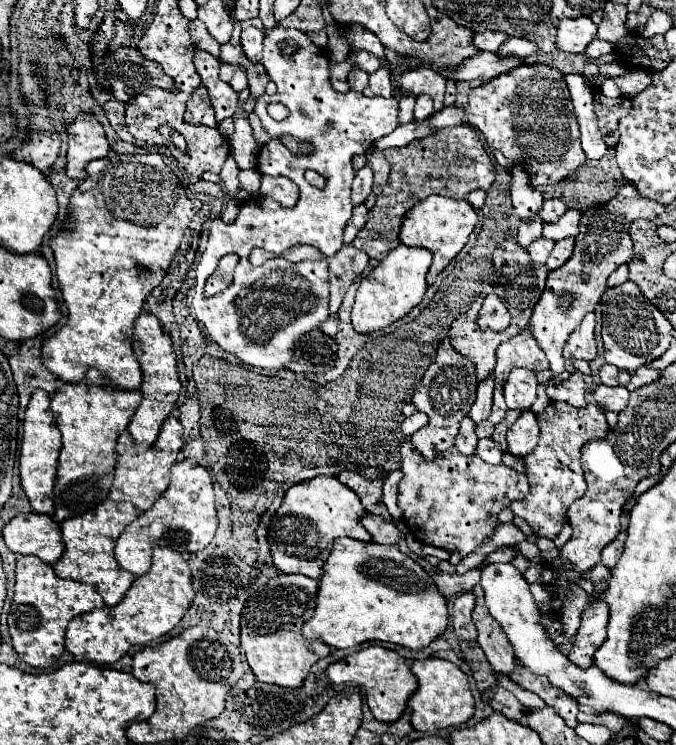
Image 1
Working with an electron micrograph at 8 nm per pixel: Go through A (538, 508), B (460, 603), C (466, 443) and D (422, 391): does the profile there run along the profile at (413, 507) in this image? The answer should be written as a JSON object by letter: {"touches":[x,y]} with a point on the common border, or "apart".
{"A":{"touches":[526,495]},"B":"apart","C":{"touches":[462,452]},"D":{"touches":[424,456]}}

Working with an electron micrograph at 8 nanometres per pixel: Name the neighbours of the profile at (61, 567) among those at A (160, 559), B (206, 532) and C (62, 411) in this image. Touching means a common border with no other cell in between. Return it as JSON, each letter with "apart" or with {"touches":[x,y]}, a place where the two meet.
{"A":{"touches":[124,593]},"B":{"touches":[115,544]},"C":{"touches":[83,512]}}

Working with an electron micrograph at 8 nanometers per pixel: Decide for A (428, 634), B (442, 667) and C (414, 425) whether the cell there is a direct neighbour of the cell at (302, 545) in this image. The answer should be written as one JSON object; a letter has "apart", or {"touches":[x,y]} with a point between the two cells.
{"A":{"touches":[332,547]},"B":"apart","C":"apart"}

